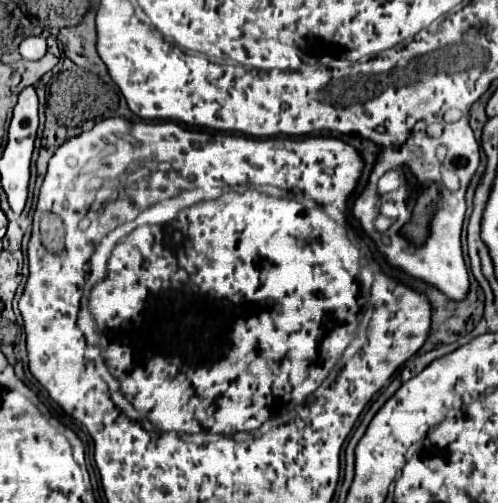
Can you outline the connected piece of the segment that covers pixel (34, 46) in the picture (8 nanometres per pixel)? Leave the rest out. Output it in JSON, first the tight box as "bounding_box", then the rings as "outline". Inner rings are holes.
{"bounding_box":[19,37,46,59],"outline":[[[26,37],[19,46],[19,52],[24,59],[40,59],[46,53],[46,39],[42,37]]]}

